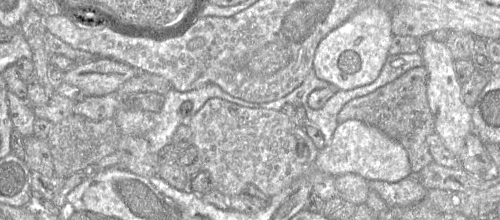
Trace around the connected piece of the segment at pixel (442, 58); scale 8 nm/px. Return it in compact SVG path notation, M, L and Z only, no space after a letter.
M431 34L419 39L421 40L420 54L423 66L428 72L427 99L434 117L434 132L439 135L444 146L458 157L465 144L466 136L473 132L471 108L462 99L462 84L454 69L455 60L446 44L434 40Z

